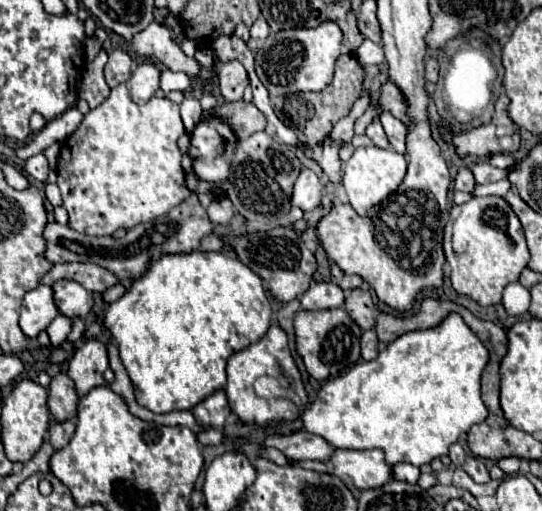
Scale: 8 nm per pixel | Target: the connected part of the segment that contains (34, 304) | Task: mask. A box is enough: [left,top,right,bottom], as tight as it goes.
[21,285,59,337]

